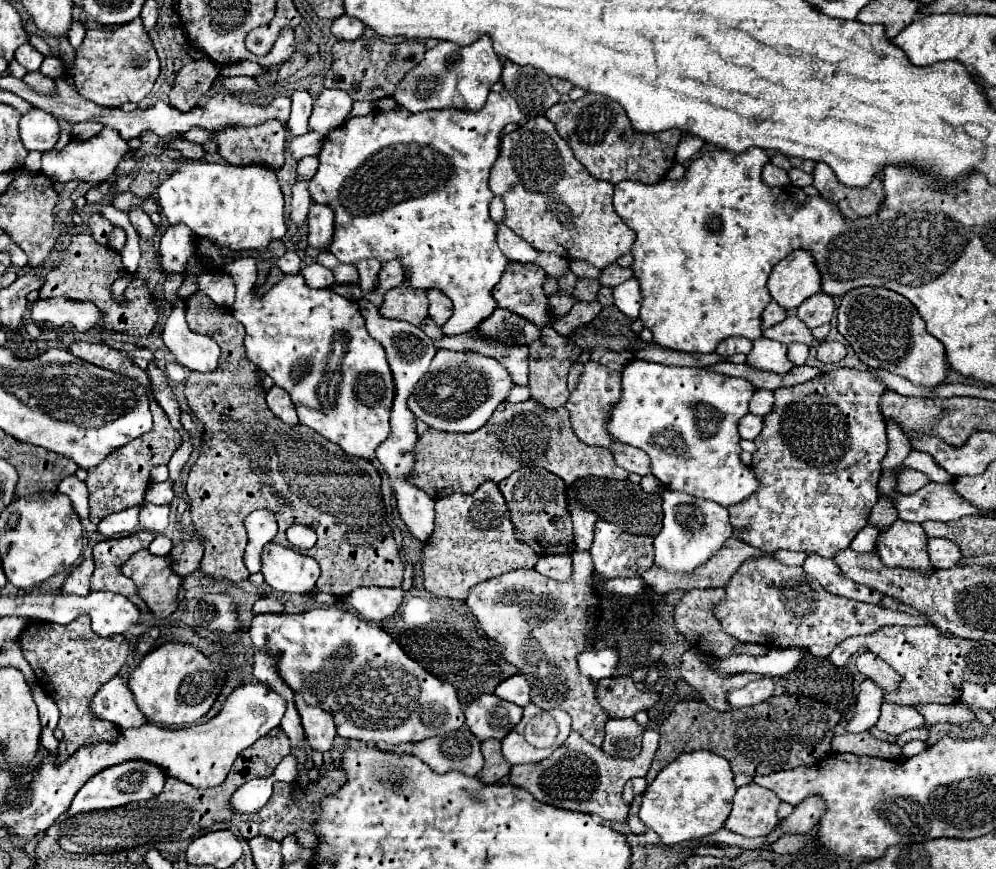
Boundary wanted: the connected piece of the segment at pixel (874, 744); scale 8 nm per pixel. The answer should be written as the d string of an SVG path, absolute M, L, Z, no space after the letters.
M868 732L860 734L844 734L844 736L834 736L832 738L832 750L834 752L850 752L850 754L860 754L860 756L876 756L876 758L902 758L902 750L896 744L878 740L870 736Z

